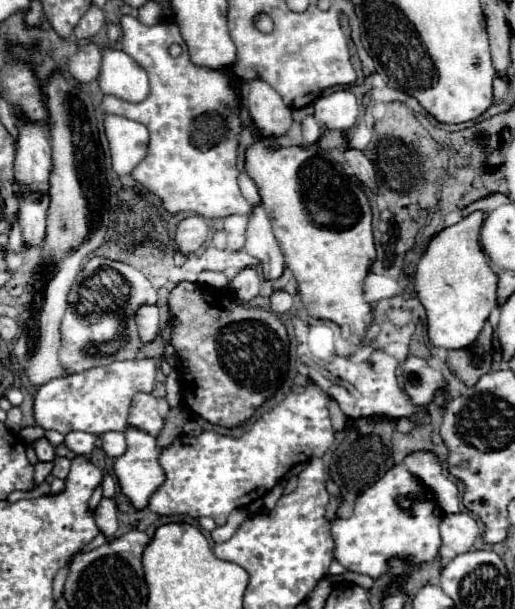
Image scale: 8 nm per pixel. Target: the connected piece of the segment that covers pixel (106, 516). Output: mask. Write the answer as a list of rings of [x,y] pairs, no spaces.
[[[108,497],[102,499],[100,505],[96,507],[96,525],[100,527],[100,531],[106,537],[112,537],[118,529],[118,507],[116,507],[116,499]]]

